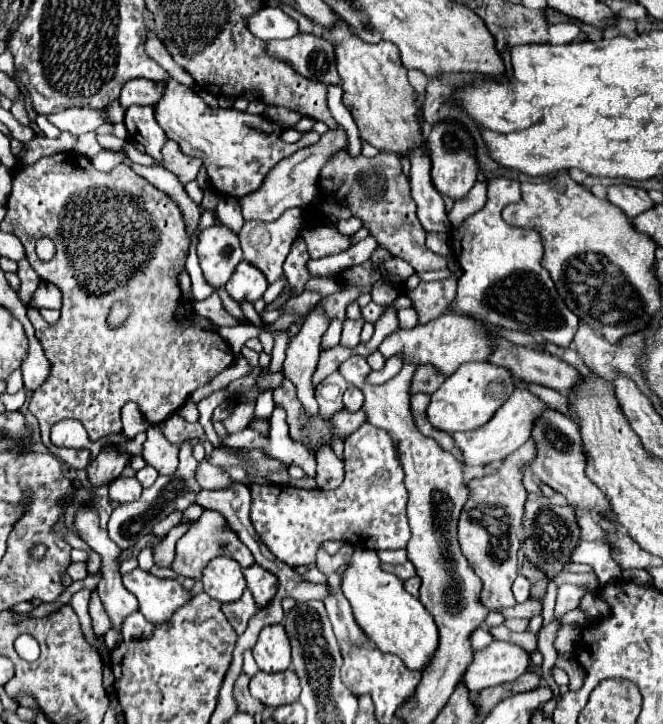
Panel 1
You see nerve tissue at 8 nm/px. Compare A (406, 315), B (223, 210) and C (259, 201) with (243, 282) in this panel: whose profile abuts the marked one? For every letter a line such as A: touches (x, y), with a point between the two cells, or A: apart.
A: apart
B: apart
C: apart

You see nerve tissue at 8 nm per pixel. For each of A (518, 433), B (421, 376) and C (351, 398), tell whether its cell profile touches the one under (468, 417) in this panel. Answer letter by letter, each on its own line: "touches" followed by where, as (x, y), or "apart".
A: touches (489, 418)
B: touches (439, 386)
C: apart

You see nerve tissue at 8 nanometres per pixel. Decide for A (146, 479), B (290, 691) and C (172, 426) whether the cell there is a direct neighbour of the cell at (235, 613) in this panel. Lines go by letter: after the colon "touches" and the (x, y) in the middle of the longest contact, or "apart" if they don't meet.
A: apart
B: apart
C: apart

